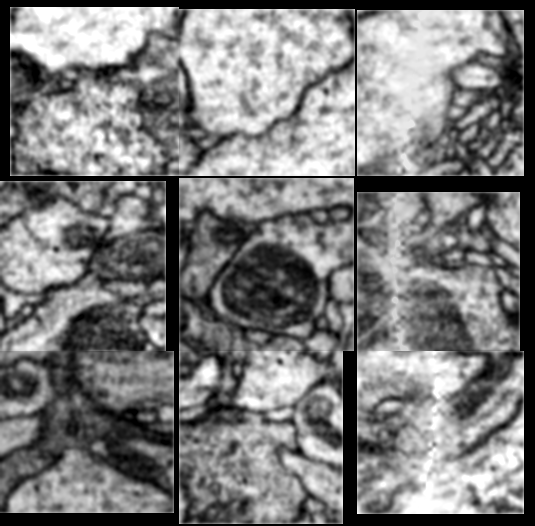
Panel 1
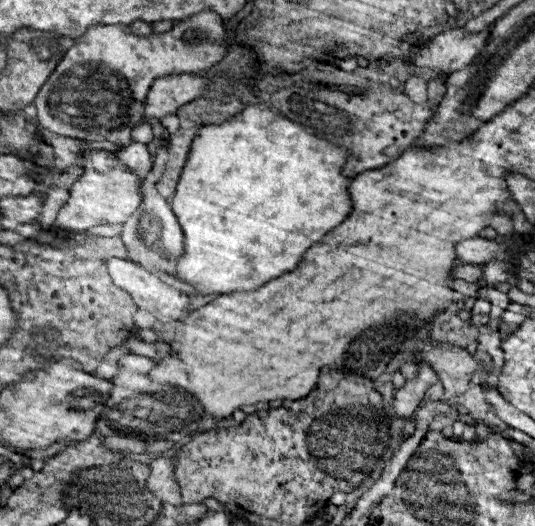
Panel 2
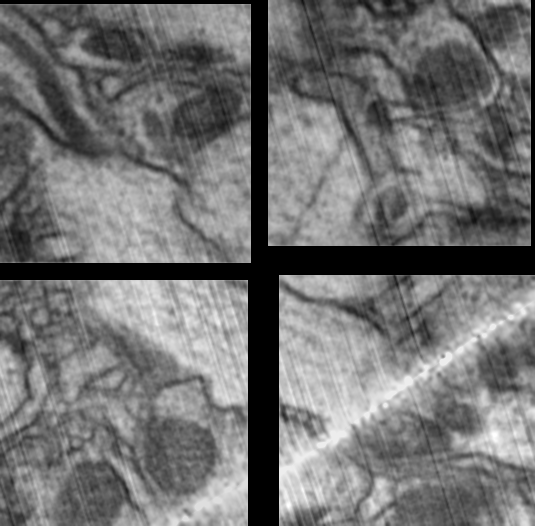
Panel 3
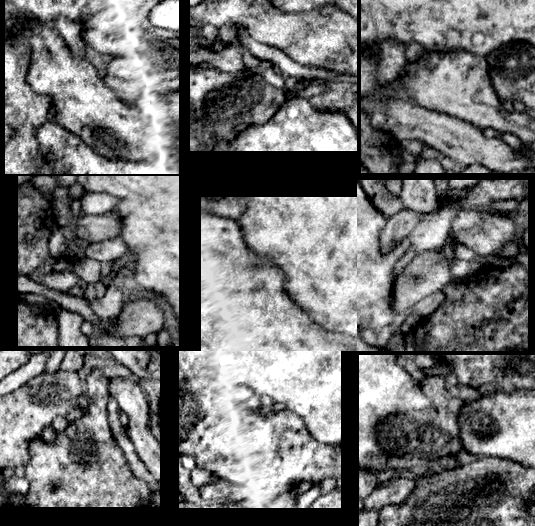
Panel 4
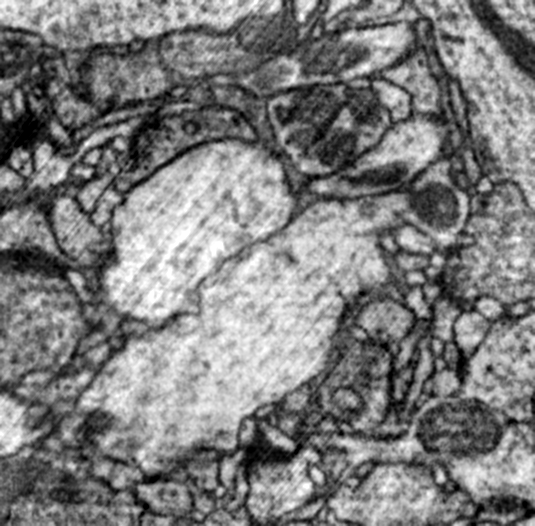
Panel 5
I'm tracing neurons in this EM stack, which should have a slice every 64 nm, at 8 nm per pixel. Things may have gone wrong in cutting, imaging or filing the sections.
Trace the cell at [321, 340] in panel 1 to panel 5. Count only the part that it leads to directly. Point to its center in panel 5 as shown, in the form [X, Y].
[92, 190]

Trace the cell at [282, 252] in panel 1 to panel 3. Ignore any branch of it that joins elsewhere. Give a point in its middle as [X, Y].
[441, 61]

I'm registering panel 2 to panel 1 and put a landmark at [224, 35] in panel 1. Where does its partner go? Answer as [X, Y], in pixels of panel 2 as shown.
[226, 191]

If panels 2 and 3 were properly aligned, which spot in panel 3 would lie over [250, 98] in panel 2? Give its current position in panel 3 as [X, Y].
[287, 75]

